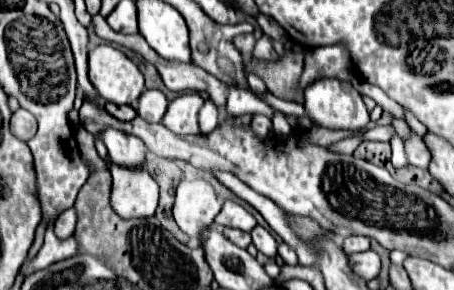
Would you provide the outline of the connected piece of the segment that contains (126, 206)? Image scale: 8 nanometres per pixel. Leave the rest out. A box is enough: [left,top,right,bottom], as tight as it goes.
[111,162,159,218]

